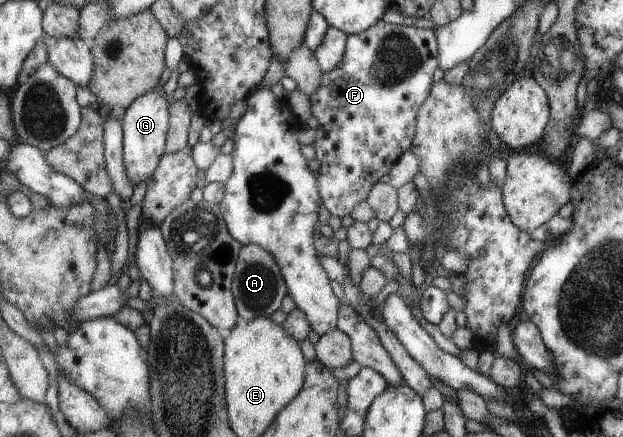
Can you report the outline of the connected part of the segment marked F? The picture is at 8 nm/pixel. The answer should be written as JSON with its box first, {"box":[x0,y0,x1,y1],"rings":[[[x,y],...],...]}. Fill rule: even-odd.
{"box":[309,20,438,219],"rings":[[[382,20],[361,34],[346,37],[344,52],[338,66],[322,72],[319,85],[309,95],[310,111],[319,125],[311,143],[320,166],[317,186],[322,205],[330,215],[340,219],[349,213],[355,204],[364,201],[367,191],[391,169],[397,157],[407,151],[414,141],[415,115],[417,109],[430,94],[431,73],[437,67],[438,50],[433,29],[388,24]]]}

